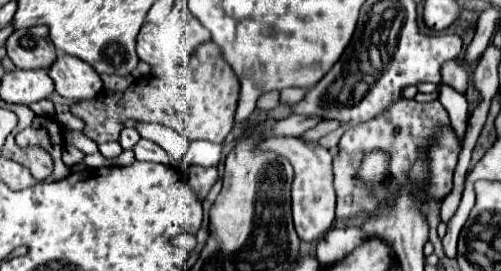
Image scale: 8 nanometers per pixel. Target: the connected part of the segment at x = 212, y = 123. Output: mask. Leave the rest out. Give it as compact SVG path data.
M203 42L189 58L189 66L175 66L171 72L161 76L145 76L125 92L103 90L93 100L71 104L71 114L85 122L83 134L97 144L117 140L125 128L127 118L139 122L159 122L173 128L177 134L193 140L223 142L229 134L229 122L233 122L239 102L239 82L231 68L221 60L219 48L213 42Z

